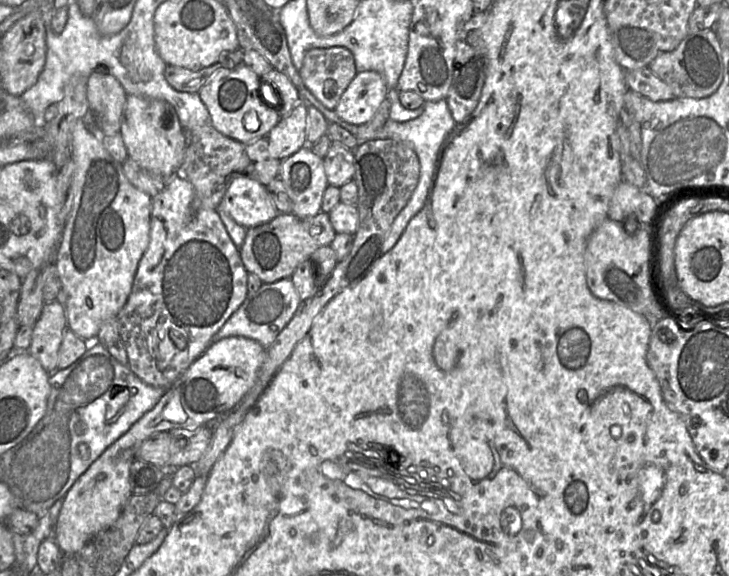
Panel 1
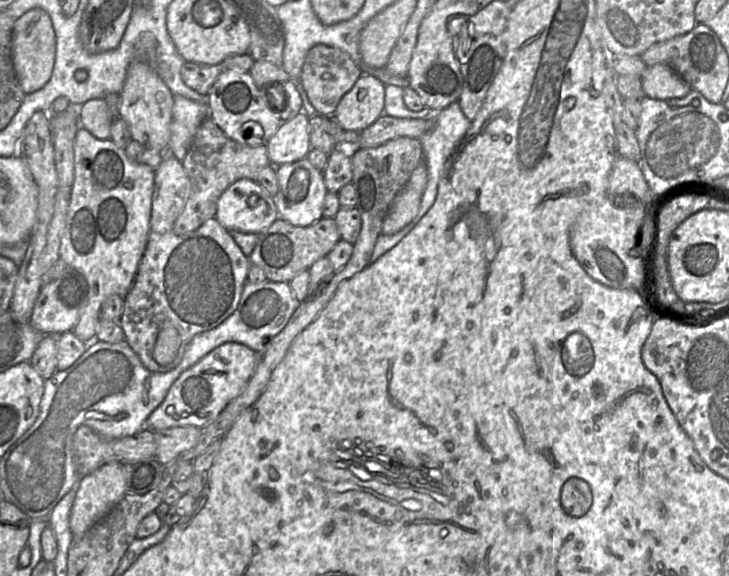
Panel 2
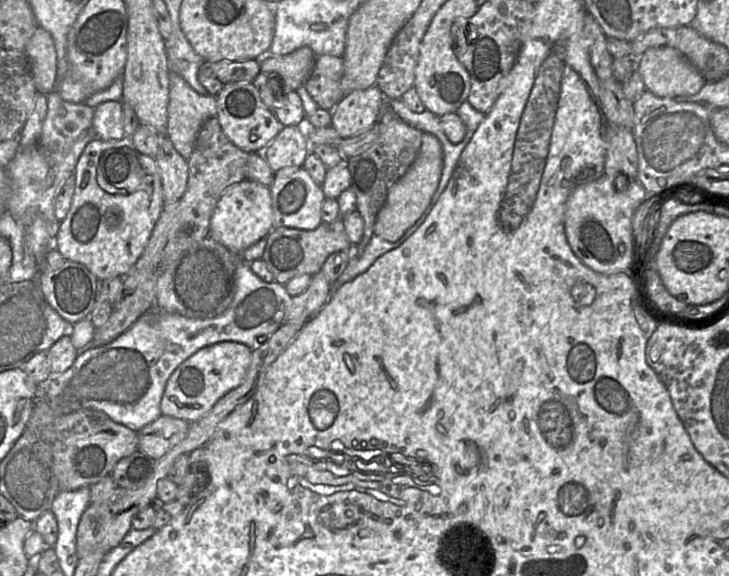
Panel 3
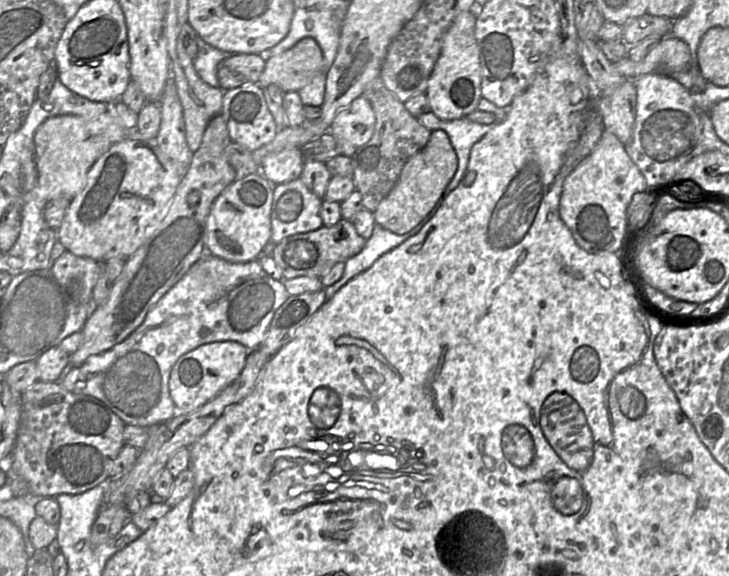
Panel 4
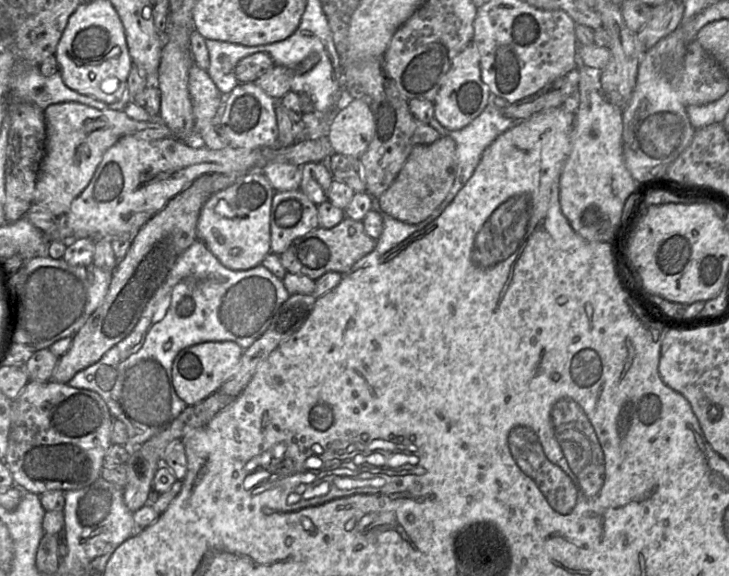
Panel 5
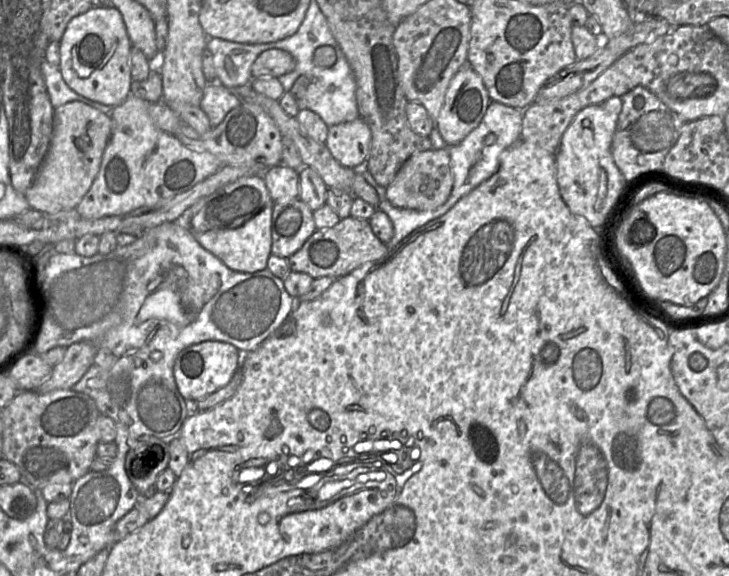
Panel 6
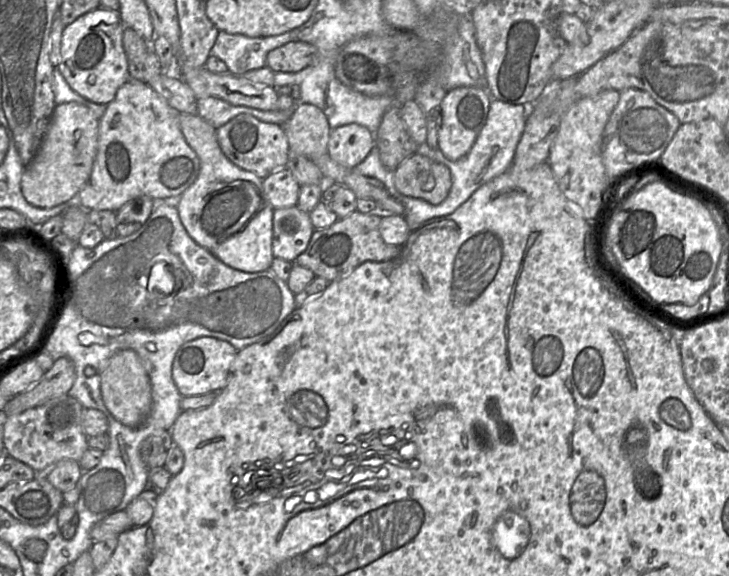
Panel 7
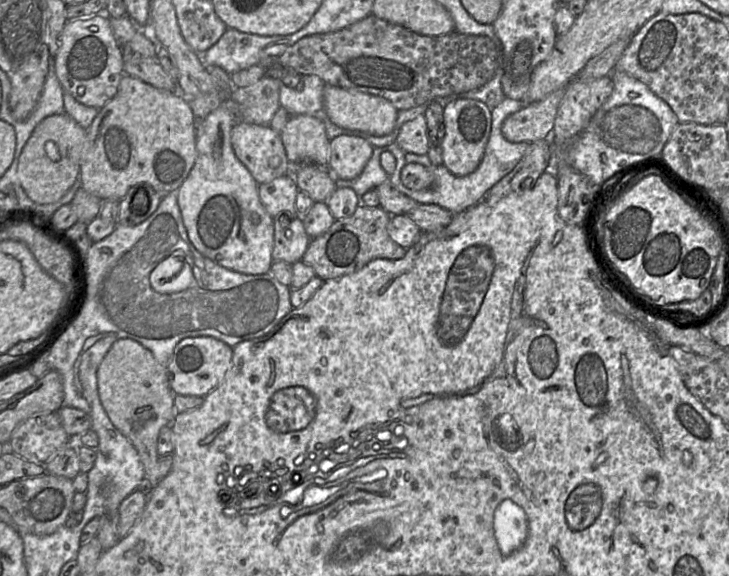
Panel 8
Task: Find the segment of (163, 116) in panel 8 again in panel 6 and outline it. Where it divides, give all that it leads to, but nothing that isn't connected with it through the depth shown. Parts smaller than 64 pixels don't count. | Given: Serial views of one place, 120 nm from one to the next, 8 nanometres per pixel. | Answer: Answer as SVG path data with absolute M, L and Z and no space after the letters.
M130 94L121 104L113 107L110 113L112 132L99 172L75 208L81 216L98 219L164 204L223 166L212 153L193 151L176 136L158 128L149 115L149 104Z

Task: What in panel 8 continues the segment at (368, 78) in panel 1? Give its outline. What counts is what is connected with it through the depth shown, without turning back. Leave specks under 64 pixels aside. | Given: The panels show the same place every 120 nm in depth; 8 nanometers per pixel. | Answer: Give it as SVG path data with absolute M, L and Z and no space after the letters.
M342 134L329 143L328 169L336 179L358 177L371 157L373 146L364 138Z

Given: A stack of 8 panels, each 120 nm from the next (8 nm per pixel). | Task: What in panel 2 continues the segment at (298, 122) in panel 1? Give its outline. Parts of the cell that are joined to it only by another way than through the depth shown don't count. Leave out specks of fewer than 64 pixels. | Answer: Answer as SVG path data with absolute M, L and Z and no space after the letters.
M304 111L283 122L266 143L270 165L280 166L307 157L311 149L309 119Z

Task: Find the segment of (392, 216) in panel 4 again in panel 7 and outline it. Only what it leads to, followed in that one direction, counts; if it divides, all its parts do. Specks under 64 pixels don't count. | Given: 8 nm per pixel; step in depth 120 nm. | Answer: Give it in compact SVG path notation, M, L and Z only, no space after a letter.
M413 154L394 171L394 185L404 196L439 205L450 191L452 178L449 168L444 164Z

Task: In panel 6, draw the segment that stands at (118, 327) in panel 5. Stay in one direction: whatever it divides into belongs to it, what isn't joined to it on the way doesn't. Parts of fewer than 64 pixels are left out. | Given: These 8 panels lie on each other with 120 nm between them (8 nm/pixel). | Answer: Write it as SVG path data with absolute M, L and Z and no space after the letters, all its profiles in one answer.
M86 341L77 342L66 348L62 361L52 367L50 377L35 391L48 393L59 389L72 389L93 364L96 347Z

